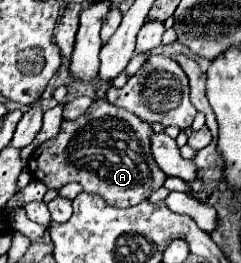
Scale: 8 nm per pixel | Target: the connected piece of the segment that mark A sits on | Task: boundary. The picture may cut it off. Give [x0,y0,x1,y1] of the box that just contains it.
[29,100,167,208]

